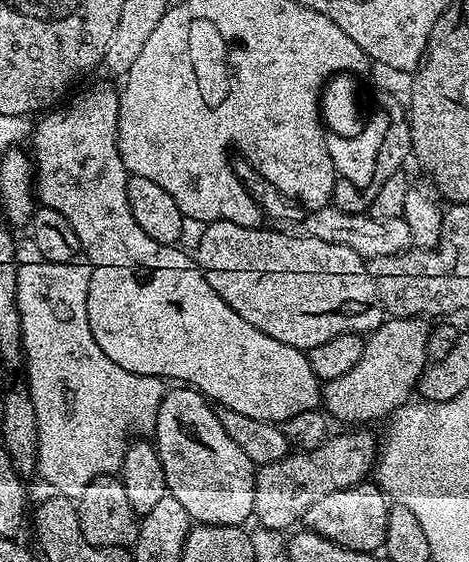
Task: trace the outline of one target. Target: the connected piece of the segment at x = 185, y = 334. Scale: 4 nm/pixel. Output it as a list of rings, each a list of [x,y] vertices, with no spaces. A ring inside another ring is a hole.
[[[99,85],[96,89],[87,89],[80,97],[72,96],[66,103],[44,112],[33,125],[33,132],[29,138],[29,145],[35,148],[33,152],[33,189],[37,194],[40,206],[61,211],[65,219],[69,219],[73,231],[77,231],[79,248],[85,254],[86,260],[91,267],[91,278],[89,279],[89,295],[87,296],[87,318],[89,319],[89,331],[93,331],[93,339],[97,339],[97,347],[117,363],[117,367],[125,367],[125,371],[133,371],[137,375],[149,375],[150,377],[161,377],[170,379],[175,383],[197,389],[204,397],[210,399],[216,406],[233,411],[241,411],[241,415],[249,415],[249,419],[261,419],[262,421],[273,421],[281,423],[300,411],[320,408],[321,405],[321,381],[316,377],[313,367],[309,363],[307,353],[301,349],[289,347],[289,343],[281,343],[265,331],[257,331],[253,323],[245,323],[213,287],[205,279],[199,266],[190,252],[182,253],[175,245],[162,245],[157,239],[149,239],[141,227],[137,227],[137,219],[133,219],[133,211],[129,207],[129,195],[127,194],[128,172],[125,163],[119,154],[119,132],[117,131],[117,119],[119,118],[119,94],[107,85]]]

